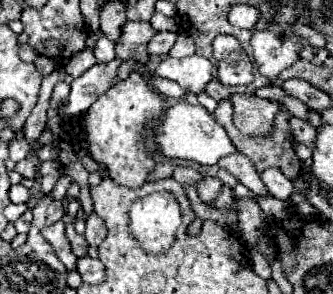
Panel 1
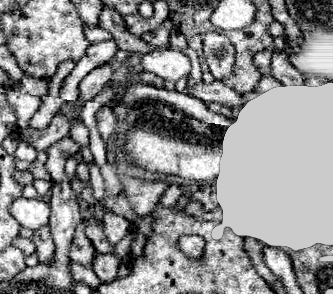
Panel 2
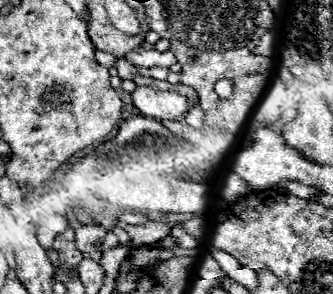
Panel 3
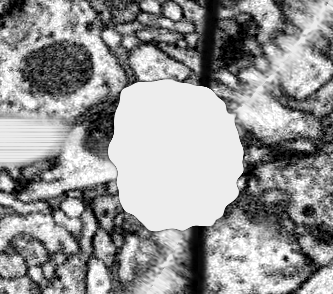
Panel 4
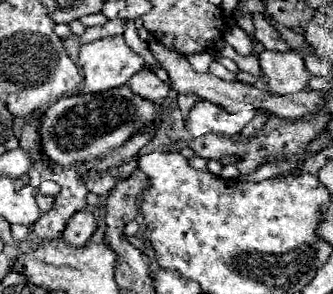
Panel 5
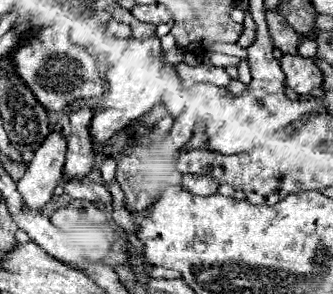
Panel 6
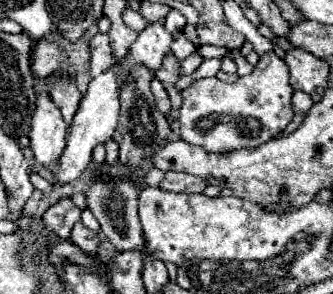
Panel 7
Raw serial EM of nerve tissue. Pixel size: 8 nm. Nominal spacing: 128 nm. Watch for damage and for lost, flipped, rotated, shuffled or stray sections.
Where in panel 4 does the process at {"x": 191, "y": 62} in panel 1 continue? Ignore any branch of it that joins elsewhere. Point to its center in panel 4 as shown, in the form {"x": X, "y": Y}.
{"x": 150, "y": 66}

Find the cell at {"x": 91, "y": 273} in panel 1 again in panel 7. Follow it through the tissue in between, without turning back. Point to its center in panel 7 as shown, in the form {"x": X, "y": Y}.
{"x": 84, "y": 239}

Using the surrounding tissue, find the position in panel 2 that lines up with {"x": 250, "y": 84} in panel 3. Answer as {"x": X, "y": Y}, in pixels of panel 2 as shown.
{"x": 234, "y": 47}

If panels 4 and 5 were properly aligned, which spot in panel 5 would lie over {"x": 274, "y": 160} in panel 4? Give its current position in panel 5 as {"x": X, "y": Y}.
{"x": 278, "y": 162}

